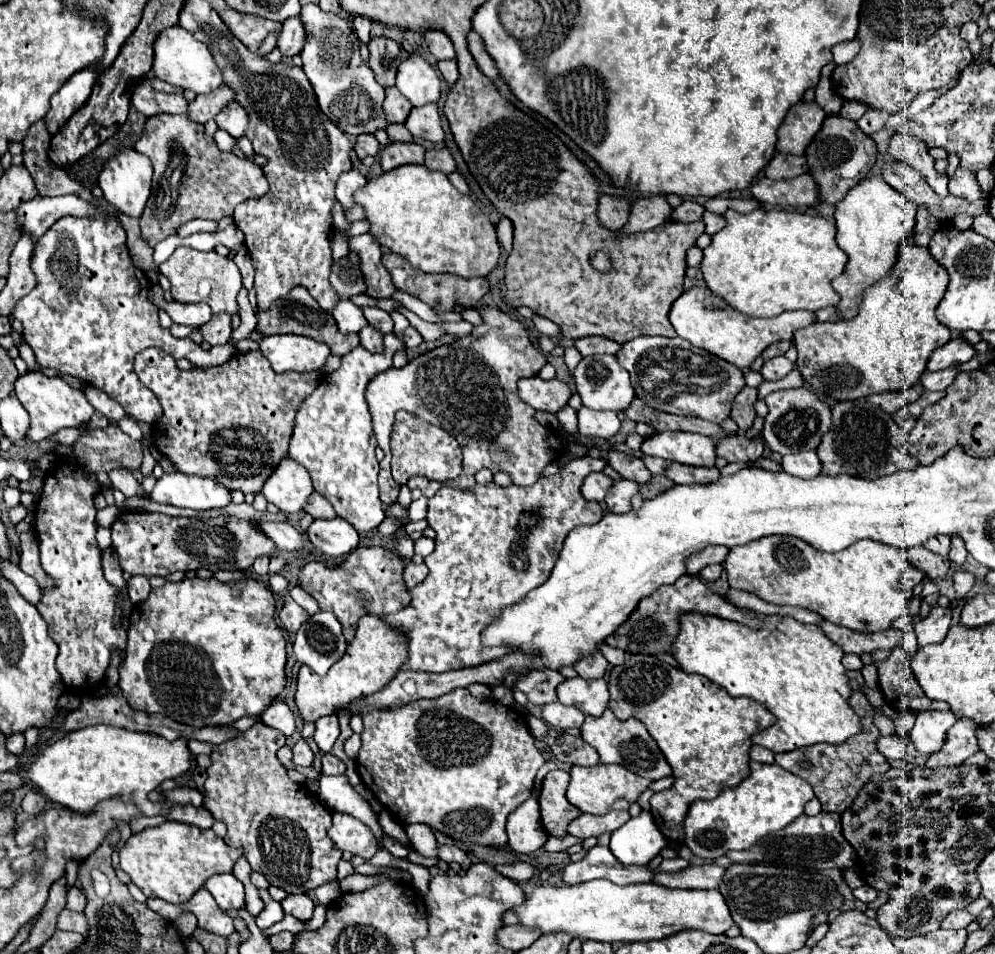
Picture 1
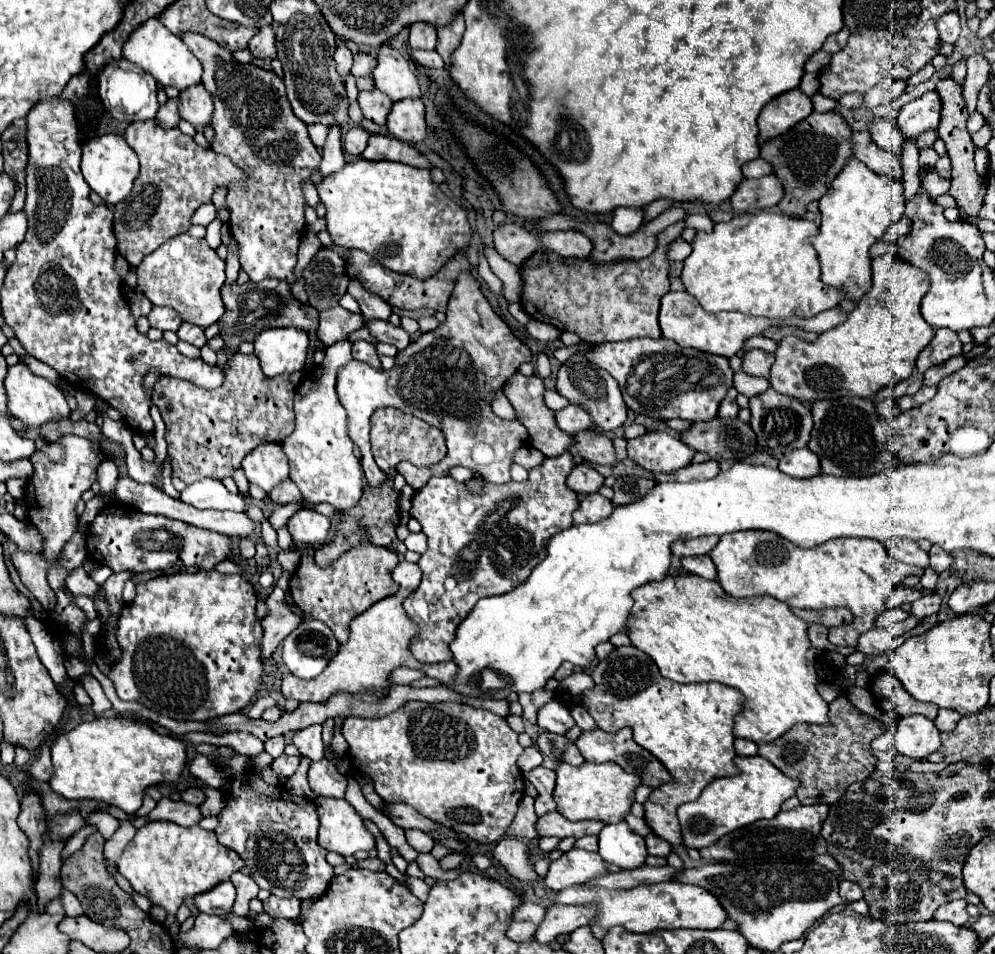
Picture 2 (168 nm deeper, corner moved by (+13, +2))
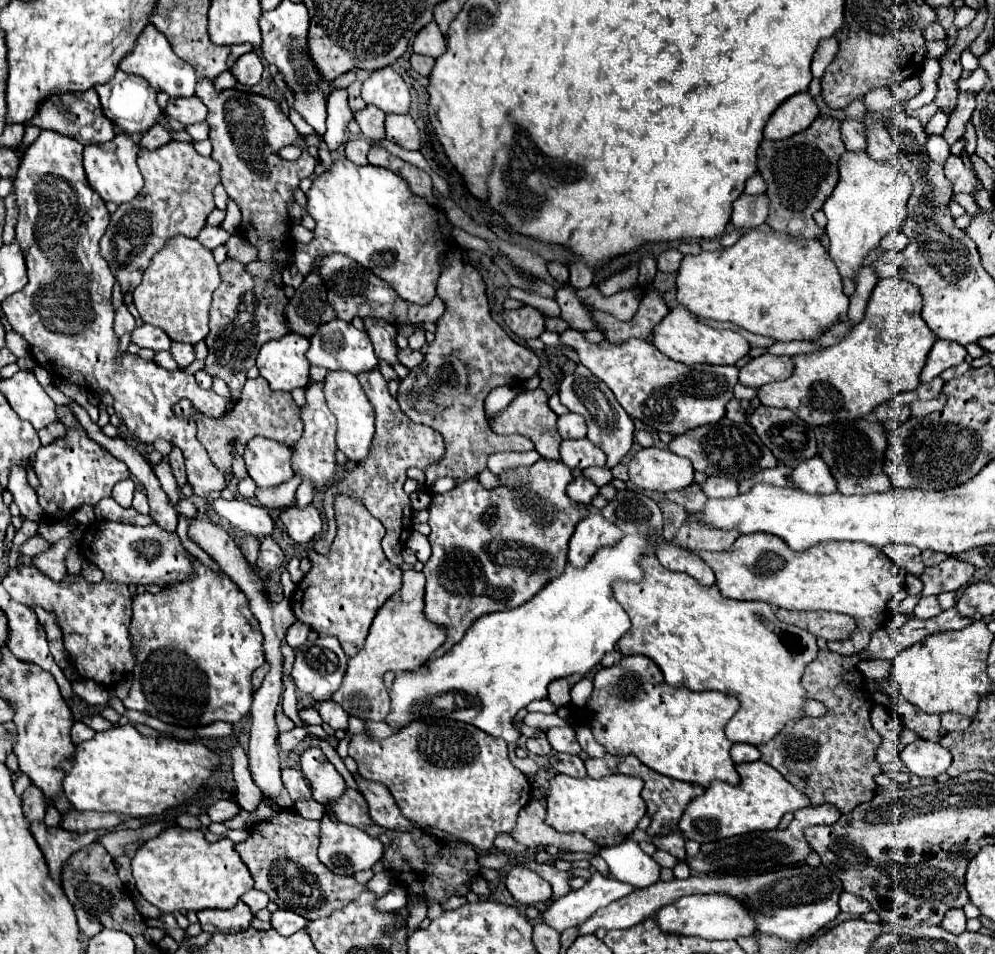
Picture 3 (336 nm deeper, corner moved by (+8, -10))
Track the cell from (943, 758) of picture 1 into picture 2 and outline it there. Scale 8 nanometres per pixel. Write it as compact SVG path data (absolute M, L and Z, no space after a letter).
M940 710L938 712L938 718L936 718L936 726L940 732L950 732L952 728L956 728L958 720L962 716L958 712L952 712L952 710Z

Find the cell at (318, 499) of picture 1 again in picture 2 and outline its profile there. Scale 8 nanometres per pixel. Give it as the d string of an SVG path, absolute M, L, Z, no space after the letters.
M290 478L282 480L278 486L274 486L270 492L268 492L268 498L276 504L288 504L288 502L296 502L302 498L300 490L296 488L296 484L292 484Z

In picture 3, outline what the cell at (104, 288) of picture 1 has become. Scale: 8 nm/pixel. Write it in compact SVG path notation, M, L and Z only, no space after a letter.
M41 130L39 138L25 150L25 156L19 164L17 180L13 182L17 192L17 204L19 204L19 222L15 226L15 238L21 244L21 250L25 254L27 262L27 276L29 282L25 288L3 300L3 314L7 316L9 324L17 334L21 334L29 346L31 354L37 360L41 368L45 368L51 376L59 380L69 380L79 386L87 386L93 394L105 396L111 394L115 398L113 408L115 414L123 420L123 426L131 432L133 438L141 440L143 444L153 444L155 440L163 438L171 442L173 446L183 450L185 466L187 466L187 480L193 484L195 496L205 496L213 490L225 488L225 478L217 472L217 468L211 464L207 450L197 442L195 438L195 422L173 416L173 406L181 398L189 398L193 406L203 412L205 416L221 416L225 414L227 404L233 402L233 398L223 398L215 394L213 390L205 390L197 384L193 374L177 368L167 370L159 366L153 360L143 360L137 354L123 352L119 354L119 336L113 330L115 310L111 306L111 290L115 284L115 278L111 274L109 264L105 264L105 258L99 252L99 240L105 234L105 228L109 224L109 212L99 198L95 190L91 190L85 170L83 170L83 144L69 136L61 136L53 130Z

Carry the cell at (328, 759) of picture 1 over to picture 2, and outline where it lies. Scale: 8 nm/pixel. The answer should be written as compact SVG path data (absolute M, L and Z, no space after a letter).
M328 758L310 764L308 780L310 780L310 788L318 796L344 798L344 792L346 792L346 776L340 774L338 768Z

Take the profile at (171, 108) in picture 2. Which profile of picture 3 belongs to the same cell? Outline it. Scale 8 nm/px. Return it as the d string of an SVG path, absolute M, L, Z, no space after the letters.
M157 124L149 132L145 132L143 138L141 138L141 146L143 148L149 148L149 150L159 148L159 146L163 146L167 142L171 142L171 132L165 126L161 126L161 124Z

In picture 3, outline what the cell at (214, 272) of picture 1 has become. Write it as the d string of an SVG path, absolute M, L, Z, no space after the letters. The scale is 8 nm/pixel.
M175 236L153 256L143 274L143 282L133 292L133 304L145 324L165 330L173 342L197 344L209 334L209 304L219 284L221 276L211 250L195 238Z

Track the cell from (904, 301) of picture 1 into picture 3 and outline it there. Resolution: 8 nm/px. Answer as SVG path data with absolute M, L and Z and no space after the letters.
M883 278L877 282L875 290L871 292L865 318L853 326L849 336L845 336L835 346L811 352L811 354L797 354L793 356L793 374L787 380L771 382L767 386L761 386L759 400L765 406L773 408L789 408L801 420L805 420L811 426L821 426L837 420L853 420L863 418L869 412L873 412L879 404L895 398L899 392L915 390L919 386L919 374L925 366L927 354L931 346L935 344L933 332L927 328L927 324L921 318L921 292L915 284L907 280L897 278Z

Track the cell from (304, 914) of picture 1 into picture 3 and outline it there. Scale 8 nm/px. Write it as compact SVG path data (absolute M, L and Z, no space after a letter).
M277 910L271 914L271 924L281 936L295 934L307 926L307 920L291 910Z

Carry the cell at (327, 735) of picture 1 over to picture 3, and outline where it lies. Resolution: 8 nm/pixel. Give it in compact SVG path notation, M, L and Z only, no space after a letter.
M309 746L301 754L301 772L311 784L313 798L319 800L323 806L327 806L329 800L339 798L343 794L345 780L335 770L335 766L325 758L321 748Z

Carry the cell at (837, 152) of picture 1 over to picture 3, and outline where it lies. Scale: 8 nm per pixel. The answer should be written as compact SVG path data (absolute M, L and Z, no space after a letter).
M819 116L807 130L779 142L763 140L757 150L759 174L767 182L767 196L771 200L771 212L767 224L775 232L819 238L823 230L815 224L813 212L817 212L829 198L839 182L839 158L845 152L841 140L841 122L831 116Z

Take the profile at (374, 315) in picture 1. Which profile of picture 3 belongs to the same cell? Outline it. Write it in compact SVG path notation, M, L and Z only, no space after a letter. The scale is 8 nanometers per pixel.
M411 348L399 350L399 352L397 352L397 358L399 358L399 362L401 362L403 366L407 366L407 368L415 368L419 362L423 362L423 354L421 354L421 352L415 352L415 350L411 350Z

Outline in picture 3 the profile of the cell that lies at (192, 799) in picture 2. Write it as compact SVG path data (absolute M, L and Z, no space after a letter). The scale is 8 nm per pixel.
M219 800L207 808L207 814L213 822L225 822L225 820L233 818L237 812L239 812L239 806L229 800Z

